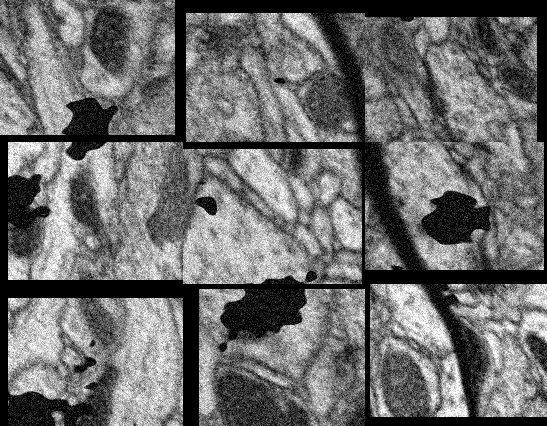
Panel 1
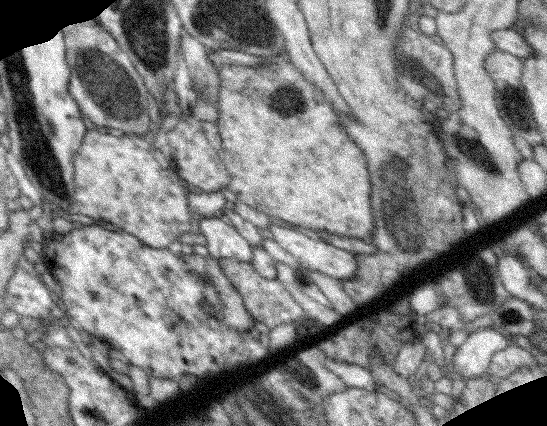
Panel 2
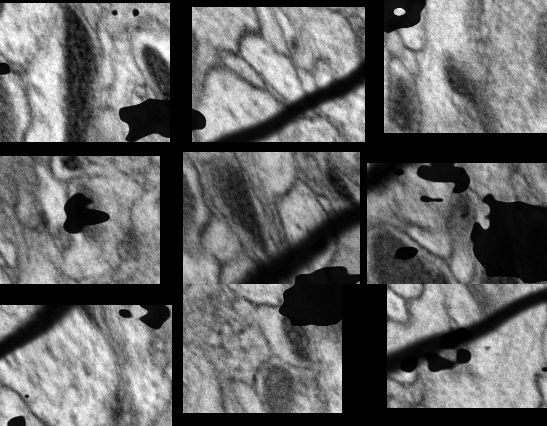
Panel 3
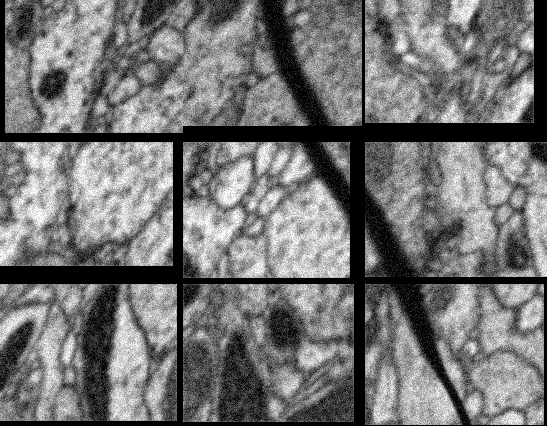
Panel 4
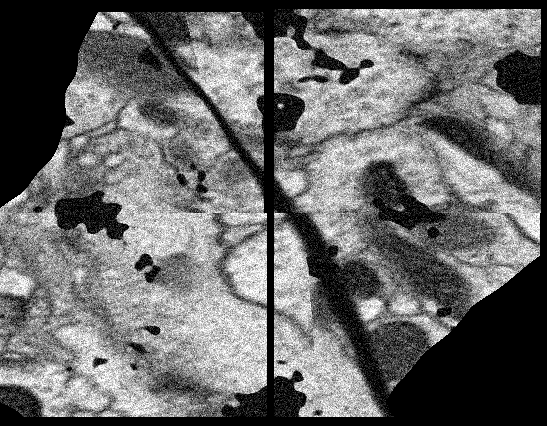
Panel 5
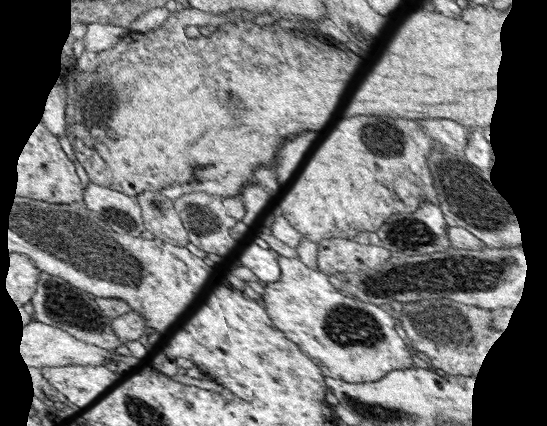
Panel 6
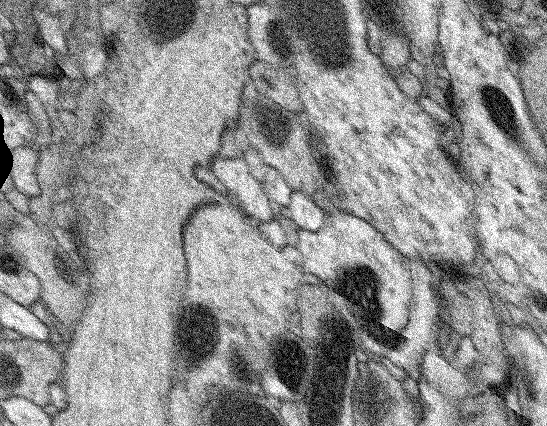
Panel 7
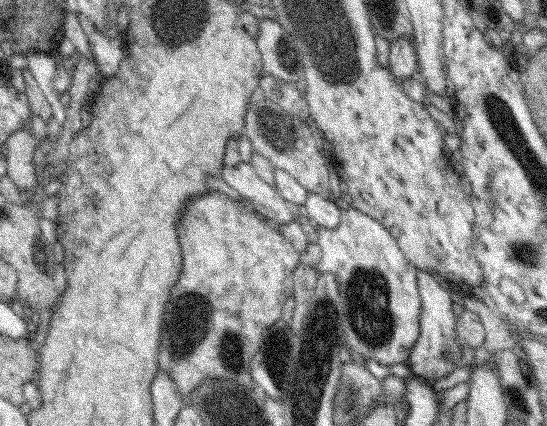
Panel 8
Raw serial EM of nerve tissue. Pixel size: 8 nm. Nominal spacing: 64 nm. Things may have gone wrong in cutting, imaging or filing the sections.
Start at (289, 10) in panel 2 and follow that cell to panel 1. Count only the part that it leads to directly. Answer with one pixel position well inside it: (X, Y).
(204, 395)

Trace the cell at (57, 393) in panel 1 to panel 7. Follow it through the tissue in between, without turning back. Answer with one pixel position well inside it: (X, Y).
(26, 369)

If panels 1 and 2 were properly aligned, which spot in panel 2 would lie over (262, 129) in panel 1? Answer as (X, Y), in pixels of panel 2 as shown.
(348, 296)

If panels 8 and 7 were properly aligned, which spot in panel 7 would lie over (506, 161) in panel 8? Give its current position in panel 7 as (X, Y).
(503, 149)

